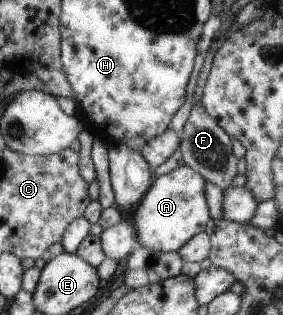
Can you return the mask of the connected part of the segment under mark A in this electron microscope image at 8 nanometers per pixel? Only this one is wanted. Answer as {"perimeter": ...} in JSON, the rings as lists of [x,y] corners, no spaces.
{"perimeter":[[[186,163],[155,178],[133,216],[138,245],[157,252],[178,252],[193,236],[204,232],[211,219],[205,196],[205,182],[203,176]]]}

